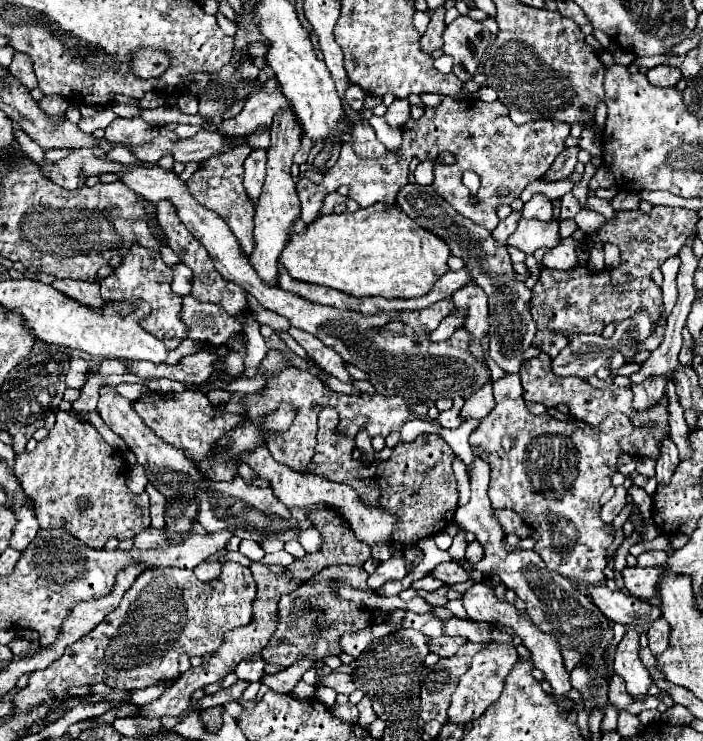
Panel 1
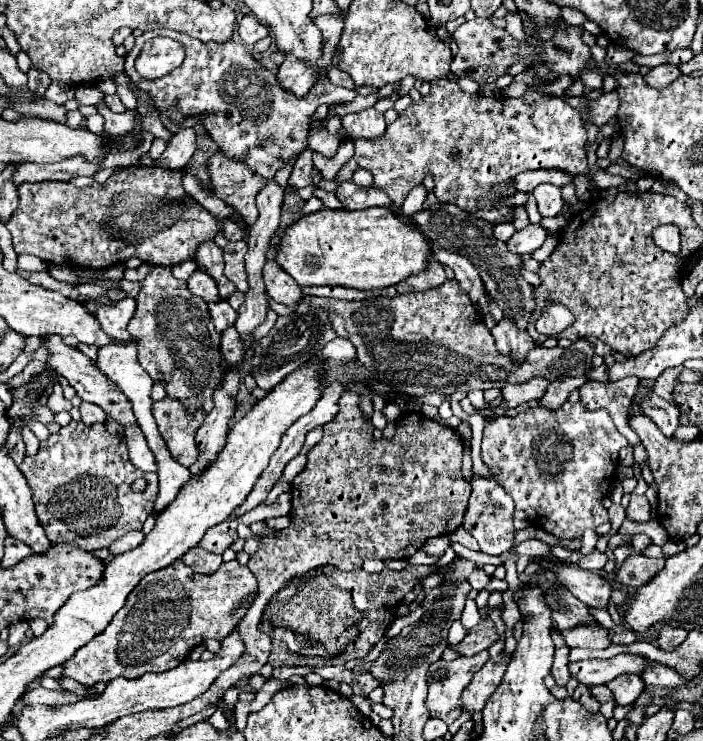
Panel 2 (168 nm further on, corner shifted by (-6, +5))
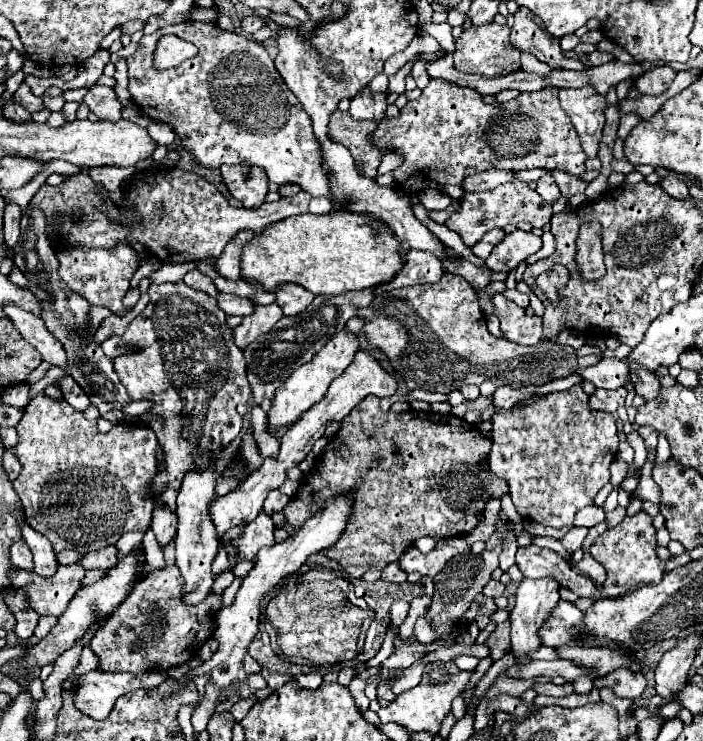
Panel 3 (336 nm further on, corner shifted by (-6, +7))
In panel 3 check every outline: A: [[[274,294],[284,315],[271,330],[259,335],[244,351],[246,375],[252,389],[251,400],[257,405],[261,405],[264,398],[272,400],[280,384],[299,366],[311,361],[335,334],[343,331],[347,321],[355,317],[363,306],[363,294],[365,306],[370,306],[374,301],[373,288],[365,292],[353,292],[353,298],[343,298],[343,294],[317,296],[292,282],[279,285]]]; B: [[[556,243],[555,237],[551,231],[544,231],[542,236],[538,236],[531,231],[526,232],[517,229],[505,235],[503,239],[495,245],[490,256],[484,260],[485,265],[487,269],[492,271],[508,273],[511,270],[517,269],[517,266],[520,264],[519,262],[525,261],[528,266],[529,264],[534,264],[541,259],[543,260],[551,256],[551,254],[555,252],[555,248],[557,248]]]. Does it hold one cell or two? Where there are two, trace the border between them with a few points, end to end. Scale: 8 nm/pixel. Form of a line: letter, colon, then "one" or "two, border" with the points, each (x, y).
A: two, border (315, 295), (308, 306), (302, 311), (293, 315), (284, 315)
B: two, border (541, 236), (541, 246), (523, 260)

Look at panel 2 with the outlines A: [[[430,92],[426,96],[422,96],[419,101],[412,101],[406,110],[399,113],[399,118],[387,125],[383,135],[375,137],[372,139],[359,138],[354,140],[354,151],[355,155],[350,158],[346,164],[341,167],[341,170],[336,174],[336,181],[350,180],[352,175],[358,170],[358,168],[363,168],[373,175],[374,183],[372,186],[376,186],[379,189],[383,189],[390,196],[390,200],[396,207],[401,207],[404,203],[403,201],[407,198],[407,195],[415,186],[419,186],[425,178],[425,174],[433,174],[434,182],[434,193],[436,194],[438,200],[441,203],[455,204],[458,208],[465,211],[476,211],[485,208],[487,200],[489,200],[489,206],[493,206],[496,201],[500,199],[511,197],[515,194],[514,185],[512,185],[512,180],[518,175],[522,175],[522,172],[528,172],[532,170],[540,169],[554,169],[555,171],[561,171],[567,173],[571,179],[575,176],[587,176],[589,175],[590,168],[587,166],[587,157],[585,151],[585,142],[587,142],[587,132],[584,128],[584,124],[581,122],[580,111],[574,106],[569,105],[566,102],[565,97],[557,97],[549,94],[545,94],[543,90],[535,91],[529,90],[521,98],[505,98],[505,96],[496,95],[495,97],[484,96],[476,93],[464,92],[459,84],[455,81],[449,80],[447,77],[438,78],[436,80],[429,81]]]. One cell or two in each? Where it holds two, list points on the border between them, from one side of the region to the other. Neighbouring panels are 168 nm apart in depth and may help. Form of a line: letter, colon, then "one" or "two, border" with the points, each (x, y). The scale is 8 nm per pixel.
A: one

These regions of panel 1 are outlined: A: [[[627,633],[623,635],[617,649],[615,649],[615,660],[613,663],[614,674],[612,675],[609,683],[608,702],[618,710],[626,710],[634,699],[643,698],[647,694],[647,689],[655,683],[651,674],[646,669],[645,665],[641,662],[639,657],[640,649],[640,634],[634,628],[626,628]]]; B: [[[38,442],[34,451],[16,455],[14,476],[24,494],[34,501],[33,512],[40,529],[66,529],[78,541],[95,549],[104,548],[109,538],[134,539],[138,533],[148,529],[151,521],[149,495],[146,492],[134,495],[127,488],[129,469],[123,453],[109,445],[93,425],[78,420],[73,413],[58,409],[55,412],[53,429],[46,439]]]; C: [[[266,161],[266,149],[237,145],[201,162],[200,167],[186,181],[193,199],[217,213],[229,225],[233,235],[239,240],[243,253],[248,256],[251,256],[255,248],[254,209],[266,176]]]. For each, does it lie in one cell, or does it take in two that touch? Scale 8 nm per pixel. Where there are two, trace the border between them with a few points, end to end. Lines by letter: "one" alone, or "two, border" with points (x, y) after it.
A: two, border (614, 673), (616, 672), (620, 676), (625, 683), (625, 688), (634, 698)
B: one
C: two, border (252, 149), (243, 162), (242, 184), (254, 204)

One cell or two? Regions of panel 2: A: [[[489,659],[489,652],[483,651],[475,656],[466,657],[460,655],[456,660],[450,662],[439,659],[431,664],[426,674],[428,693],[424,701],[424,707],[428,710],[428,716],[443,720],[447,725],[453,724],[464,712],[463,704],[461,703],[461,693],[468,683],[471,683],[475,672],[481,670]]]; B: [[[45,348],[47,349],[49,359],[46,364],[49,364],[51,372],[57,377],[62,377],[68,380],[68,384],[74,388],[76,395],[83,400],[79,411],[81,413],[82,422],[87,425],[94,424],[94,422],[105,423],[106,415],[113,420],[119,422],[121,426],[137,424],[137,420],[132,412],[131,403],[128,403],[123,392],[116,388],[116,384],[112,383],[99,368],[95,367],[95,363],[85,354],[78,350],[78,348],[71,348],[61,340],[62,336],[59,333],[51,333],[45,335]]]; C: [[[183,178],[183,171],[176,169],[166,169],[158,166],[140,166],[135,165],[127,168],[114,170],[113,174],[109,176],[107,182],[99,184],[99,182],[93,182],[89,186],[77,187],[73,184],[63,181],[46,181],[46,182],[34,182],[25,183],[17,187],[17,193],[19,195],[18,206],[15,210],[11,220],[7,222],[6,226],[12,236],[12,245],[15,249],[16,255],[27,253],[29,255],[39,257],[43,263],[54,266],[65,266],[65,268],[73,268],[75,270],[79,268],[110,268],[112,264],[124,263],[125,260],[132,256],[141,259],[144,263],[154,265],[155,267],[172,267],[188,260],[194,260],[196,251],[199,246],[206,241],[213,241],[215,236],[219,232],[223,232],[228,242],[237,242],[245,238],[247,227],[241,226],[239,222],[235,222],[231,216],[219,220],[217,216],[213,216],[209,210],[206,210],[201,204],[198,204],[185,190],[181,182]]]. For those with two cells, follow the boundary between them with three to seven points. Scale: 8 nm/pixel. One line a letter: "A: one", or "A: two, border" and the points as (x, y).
A: one
B: two, border (83, 402), (98, 405), (106, 414)
C: one

